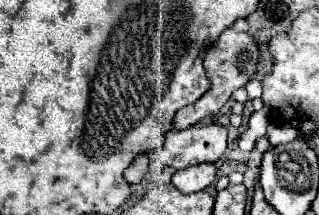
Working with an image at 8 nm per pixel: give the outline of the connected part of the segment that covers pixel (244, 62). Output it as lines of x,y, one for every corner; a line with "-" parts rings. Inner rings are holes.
225,29
219,39
205,51
205,59
203,59
203,67
205,67
205,73
211,81
211,87
209,91
199,99
195,101
193,105
187,105
183,109
177,111
175,119
173,119
173,129
187,129
191,125
195,125
197,121
205,119
205,117
211,117
211,115
217,115
221,111
221,107
229,101
231,93
239,87
243,87
253,75
255,75
255,65
257,65
257,59
259,59
259,51
257,51
257,43
253,41
253,37
249,33
237,33
233,29

